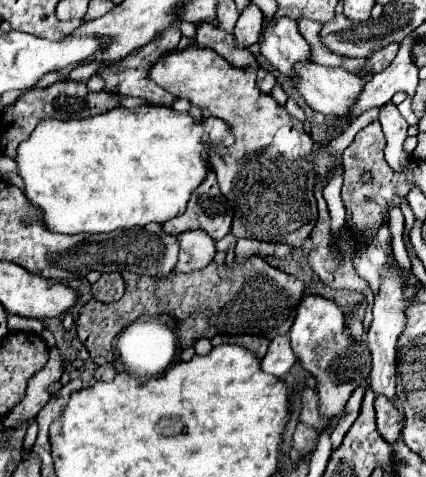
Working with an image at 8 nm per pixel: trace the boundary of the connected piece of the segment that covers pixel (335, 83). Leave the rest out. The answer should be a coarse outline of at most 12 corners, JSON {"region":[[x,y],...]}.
{"region":[[300,64],[292,84],[312,110],[348,118],[364,80]]}

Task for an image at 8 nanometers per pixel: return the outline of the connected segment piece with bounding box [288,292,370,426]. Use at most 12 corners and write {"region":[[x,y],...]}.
{"region":[[308,292],[288,336],[324,426],[368,380],[334,300]]}

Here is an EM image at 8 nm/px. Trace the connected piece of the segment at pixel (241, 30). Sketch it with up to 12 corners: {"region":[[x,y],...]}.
{"region":[[252,2],[240,12],[234,38],[240,48],[258,42],[262,10]]}

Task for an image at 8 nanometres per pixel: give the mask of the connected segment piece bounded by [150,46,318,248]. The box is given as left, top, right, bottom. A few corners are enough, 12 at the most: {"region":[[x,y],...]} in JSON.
{"region":[[190,46],[150,78],[230,124],[232,234],[302,248],[314,142],[254,68]]}

